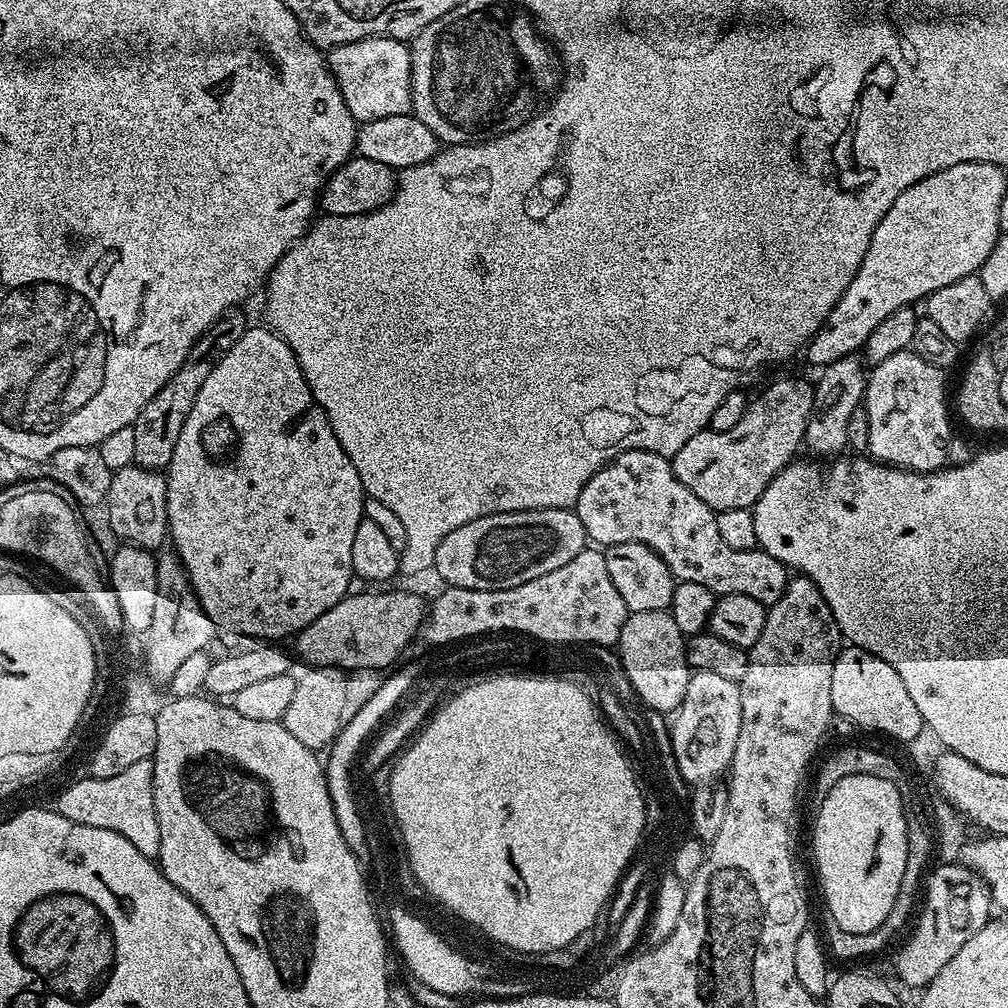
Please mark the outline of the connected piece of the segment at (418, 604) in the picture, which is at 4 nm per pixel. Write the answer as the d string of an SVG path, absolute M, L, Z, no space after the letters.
M372 591L376 592L360 592L357 596L355 594L345 596L343 600L336 603L330 610L326 610L326 614L322 614L322 618L314 618L314 622L310 622L310 626L306 626L298 633L294 643L296 643L297 650L300 651L301 658L305 660L305 665L317 668L338 668L341 670L362 667L388 670L400 660L398 658L403 654L404 647L415 636L417 639L418 633L421 631L426 619L426 600L424 604L423 598L415 596L412 592Z

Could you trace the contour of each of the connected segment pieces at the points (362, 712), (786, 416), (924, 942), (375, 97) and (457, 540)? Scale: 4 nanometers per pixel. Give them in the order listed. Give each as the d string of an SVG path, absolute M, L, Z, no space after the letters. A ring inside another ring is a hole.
M416 660L415 662L408 662L404 666L399 665L394 671L391 671L384 679L378 688L378 691L373 694L354 714L350 721L345 722L343 728L340 729L339 734L335 737L329 745L327 756L324 762L325 772L327 774L327 789L330 792L331 805L334 806L335 818L338 821L339 829L342 830L343 836L347 840L347 844L353 849L360 849L364 844L364 825L363 815L358 808L358 798L356 792L352 790L354 785L354 769L361 755L365 749L364 736L370 732L370 728L376 724L376 720L384 714L384 712L391 712L390 706L402 696L402 692L410 686L410 682L416 678L416 674L421 673L424 662Z
M804 380L774 381L756 401L753 399L747 405L736 426L721 432L705 430L694 434L694 438L690 438L690 442L686 442L686 446L682 446L678 454L670 457L674 478L678 478L678 482L682 482L682 486L686 486L686 490L690 490L697 498L702 498L702 502L706 502L706 506L710 506L715 513L735 508L751 508L772 479L792 463L799 453L796 451L804 444L813 406L814 387L809 381L808 384Z
M959 862L934 868L927 873L922 888L920 917L918 912L916 925L915 920L911 925L912 933L911 928L907 933L908 941L896 952L896 976L906 987L915 990L927 988L938 970L942 970L942 966L946 966L946 962L950 962L950 958L954 958L954 954L988 924L994 912L992 890L981 876Z
M367 36L358 42L339 44L327 53L326 59L350 114L360 124L378 118L409 115L412 106L412 67L410 48L405 41L392 36Z
M527 508L521 512L490 514L474 518L474 522L458 526L458 530L450 530L450 534L438 542L438 554L434 554L434 572L445 580L445 585L453 588L510 590L510 586L522 586L522 582L542 578L542 574L550 574L550 570L558 570L558 566L566 566L566 562L570 562L570 558L578 555L585 546L584 527L573 509Z

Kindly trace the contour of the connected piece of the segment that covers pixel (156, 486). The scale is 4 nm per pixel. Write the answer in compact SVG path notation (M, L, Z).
M133 462L113 471L107 496L108 524L117 541L139 548L157 550L169 539L168 535L168 481L163 471L141 468Z

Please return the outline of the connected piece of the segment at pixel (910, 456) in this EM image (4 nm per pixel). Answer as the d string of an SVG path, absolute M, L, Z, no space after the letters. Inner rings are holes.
M905 350L890 354L886 362L875 365L867 373L862 406L870 414L870 442L867 455L871 459L891 464L894 468L906 468L909 472L937 472L949 463L948 443L952 440L950 416L950 388L944 385L945 369L936 368L917 352Z

